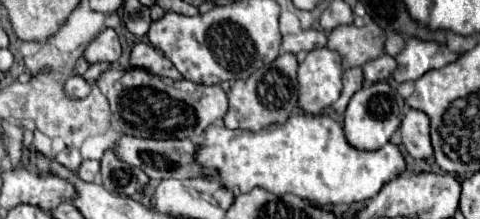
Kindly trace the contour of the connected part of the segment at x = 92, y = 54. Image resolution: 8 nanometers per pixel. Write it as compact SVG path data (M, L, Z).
M104 29L102 33L98 33L94 37L94 41L86 47L84 57L88 63L98 63L98 61L106 61L106 63L116 63L122 55L122 45L120 45L120 37L114 29Z

